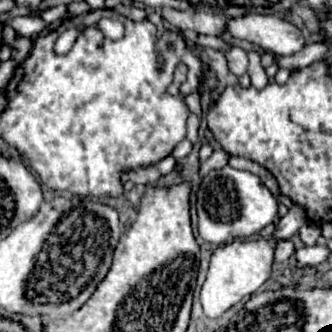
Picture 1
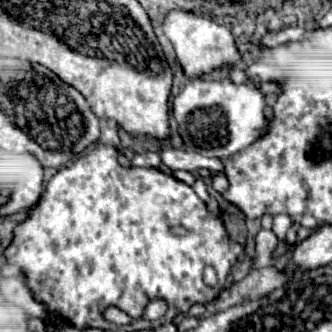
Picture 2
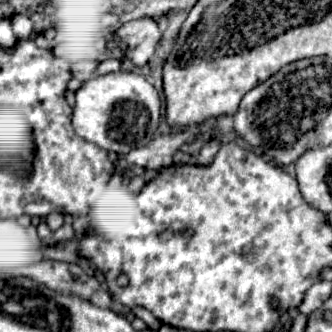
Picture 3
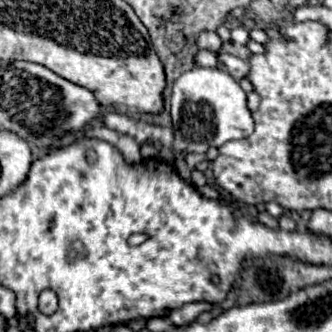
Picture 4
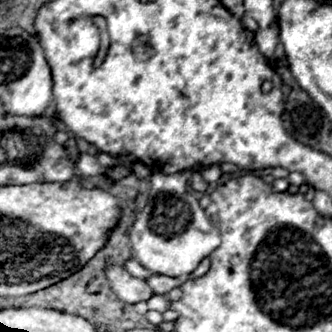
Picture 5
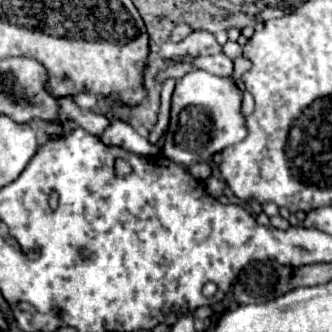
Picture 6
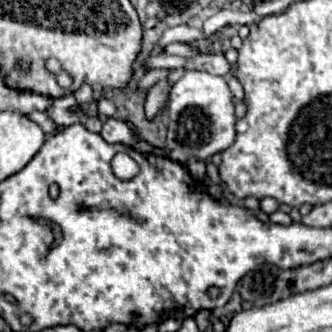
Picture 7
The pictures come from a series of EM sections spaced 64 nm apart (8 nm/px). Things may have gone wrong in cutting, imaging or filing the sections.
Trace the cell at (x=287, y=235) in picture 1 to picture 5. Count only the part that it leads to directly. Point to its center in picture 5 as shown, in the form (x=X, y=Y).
(x=161, y=283)

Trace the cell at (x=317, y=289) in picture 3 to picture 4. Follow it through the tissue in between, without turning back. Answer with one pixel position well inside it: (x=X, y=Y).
(x=2, y=300)

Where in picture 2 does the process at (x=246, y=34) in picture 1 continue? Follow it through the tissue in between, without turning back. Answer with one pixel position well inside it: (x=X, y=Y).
(x=322, y=249)

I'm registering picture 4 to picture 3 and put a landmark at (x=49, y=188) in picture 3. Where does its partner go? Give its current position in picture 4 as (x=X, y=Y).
(x=280, y=182)

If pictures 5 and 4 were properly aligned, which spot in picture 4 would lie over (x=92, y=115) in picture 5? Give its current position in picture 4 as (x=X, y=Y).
(x=78, y=166)

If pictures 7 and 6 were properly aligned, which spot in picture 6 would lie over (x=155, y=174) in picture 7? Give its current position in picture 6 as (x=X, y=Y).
(x=156, y=175)

